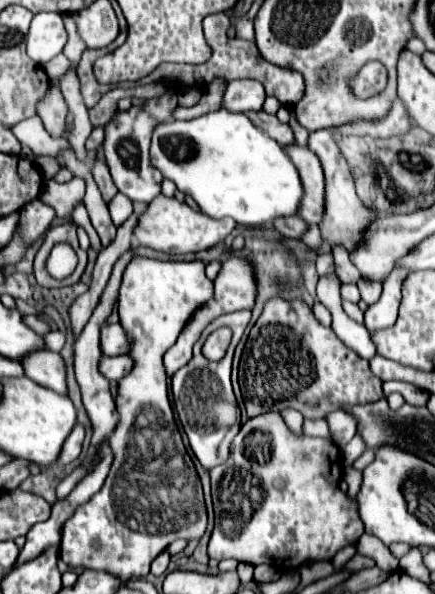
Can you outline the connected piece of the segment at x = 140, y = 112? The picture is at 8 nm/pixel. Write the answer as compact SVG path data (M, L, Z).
M167 90L159 98L151 98L141 106L131 106L129 110L117 114L105 124L105 140L103 140L103 150L105 150L105 160L111 170L111 178L121 194L125 194L133 202L143 202L149 204L153 198L161 194L161 182L163 176L159 170L151 166L149 158L149 144L151 144L151 134L153 128L157 128L161 122L171 120L173 108L177 108L177 92Z

